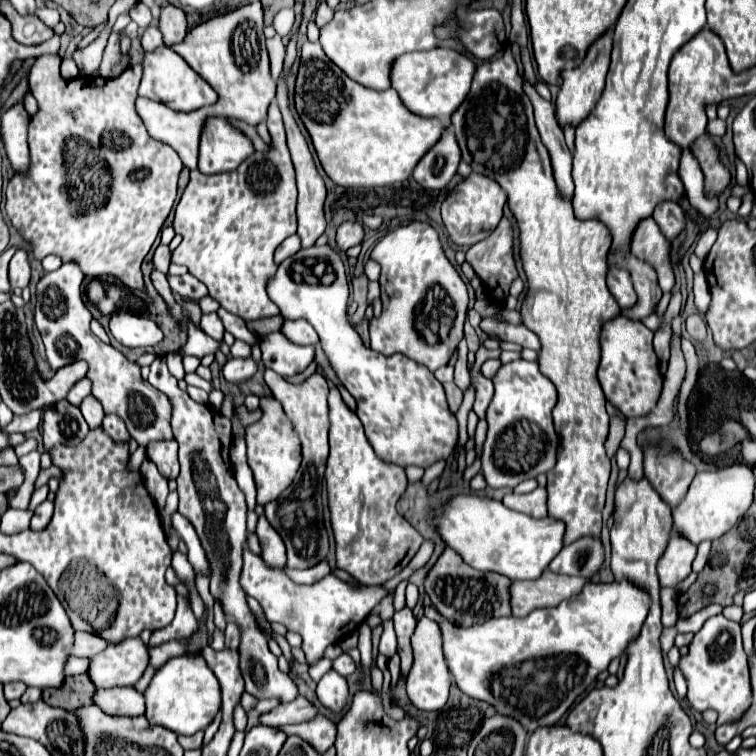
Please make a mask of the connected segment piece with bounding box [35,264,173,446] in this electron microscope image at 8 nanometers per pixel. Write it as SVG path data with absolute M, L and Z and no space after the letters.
M63 264L55 272L47 272L37 284L37 306L35 324L41 332L49 364L53 368L67 366L75 360L85 360L89 364L89 380L93 382L93 396L103 404L105 414L119 414L129 434L147 446L151 440L173 440L171 430L171 400L157 388L153 388L141 376L141 366L127 360L117 348L101 342L89 328L91 312L87 310L81 294L83 272L75 264Z

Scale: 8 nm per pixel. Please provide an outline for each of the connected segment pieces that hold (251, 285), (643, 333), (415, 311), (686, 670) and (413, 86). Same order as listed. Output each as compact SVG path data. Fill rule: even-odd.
M275 102L269 106L267 128L273 138L273 148L269 154L255 152L247 162L243 162L243 166L233 172L205 176L196 169L191 170L189 184L177 204L173 222L173 228L177 234L183 236L183 242L173 252L171 262L187 266L189 272L207 286L209 296L215 298L221 308L227 308L231 314L241 316L245 322L281 314L275 302L271 302L271 298L267 296L267 284L277 270L273 262L273 252L287 236L295 234L297 230L295 170L285 142L283 118Z
M625 316L605 322L601 332L601 364L597 370L601 388L607 400L625 416L625 418L647 416L661 394L661 374L657 370L657 356L651 346L653 332L641 322L631 322Z
M411 222L407 226L395 228L379 240L379 244L371 252L371 258L381 264L379 284L383 300L381 316L369 322L371 348L385 356L401 352L411 360L417 360L419 364L427 366L431 372L445 366L457 350L457 344L463 340L463 324L467 314L467 286L453 268L453 264L445 258L435 228L427 222Z
M723 614L709 618L705 626L695 634L693 642L689 644L689 654L681 658L679 668L689 682L687 698L691 706L699 712L705 712L709 708L715 710L719 714L717 724L739 718L751 704L749 668L747 654L741 644L741 626L727 620Z
M435 48L427 52L403 54L391 68L391 86L403 98L403 104L419 116L449 118L467 98L475 76L475 62L451 48Z

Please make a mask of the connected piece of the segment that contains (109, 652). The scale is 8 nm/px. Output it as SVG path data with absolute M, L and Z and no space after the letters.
M127 638L119 644L109 644L103 654L97 654L91 660L89 674L97 688L115 688L115 686L133 686L149 666L149 646L141 642L141 638Z

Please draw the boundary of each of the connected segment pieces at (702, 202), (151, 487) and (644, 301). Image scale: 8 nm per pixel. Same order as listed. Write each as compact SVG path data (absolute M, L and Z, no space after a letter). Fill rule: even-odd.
M687 148L683 152L683 158L681 158L681 166L679 166L679 174L683 178L683 186L687 190L687 198L691 202L693 208L697 208L701 214L705 216L711 216L715 210L717 210L717 200L707 200L703 196L703 170L699 166L699 160L697 156L691 152L691 148Z
M145 460L141 464L141 474L143 474L143 482L145 482L153 502L159 506L159 510L163 510L165 508L165 498L169 494L167 478L157 470L157 466L151 460Z
M635 256L625 258L623 264L629 268L633 284L635 284L635 292L637 292L635 306L629 310L623 310L623 314L629 316L631 320L643 320L655 312L661 300L661 288L657 284L657 274L655 270L651 270L651 266L647 266L643 260L637 260Z

